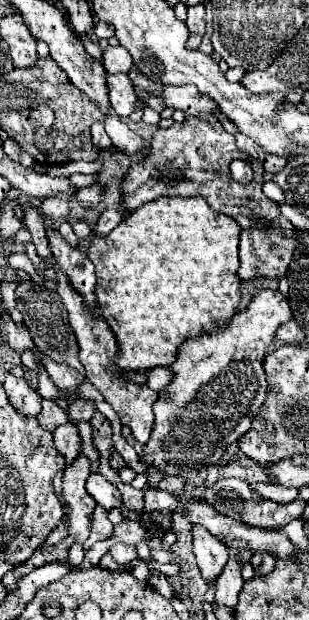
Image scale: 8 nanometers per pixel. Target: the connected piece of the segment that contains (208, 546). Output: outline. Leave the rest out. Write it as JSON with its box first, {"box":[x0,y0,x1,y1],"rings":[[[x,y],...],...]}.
{"box":[190,524,228,582],"rings":[[[192,524],[190,534],[192,534],[192,552],[196,556],[196,564],[202,572],[202,576],[210,582],[226,566],[228,550],[216,536],[212,536],[200,524]]]}

